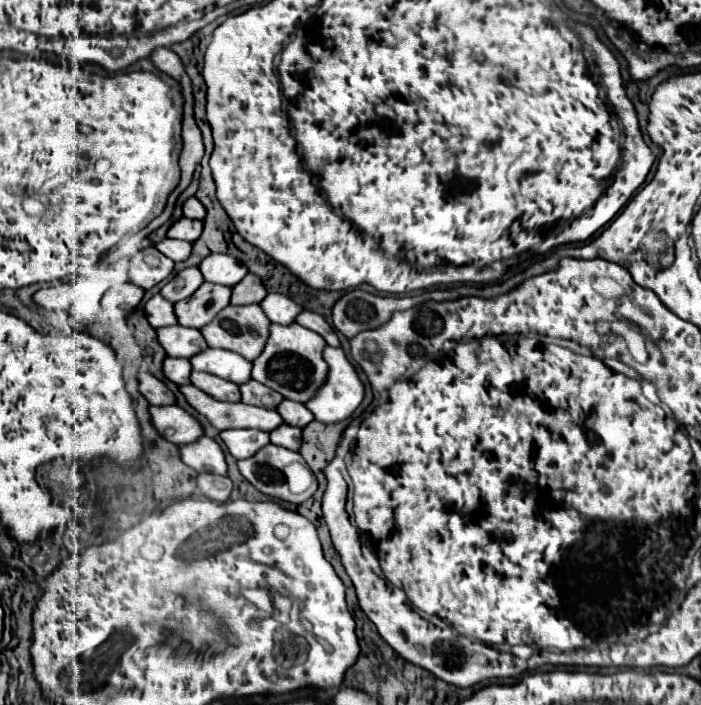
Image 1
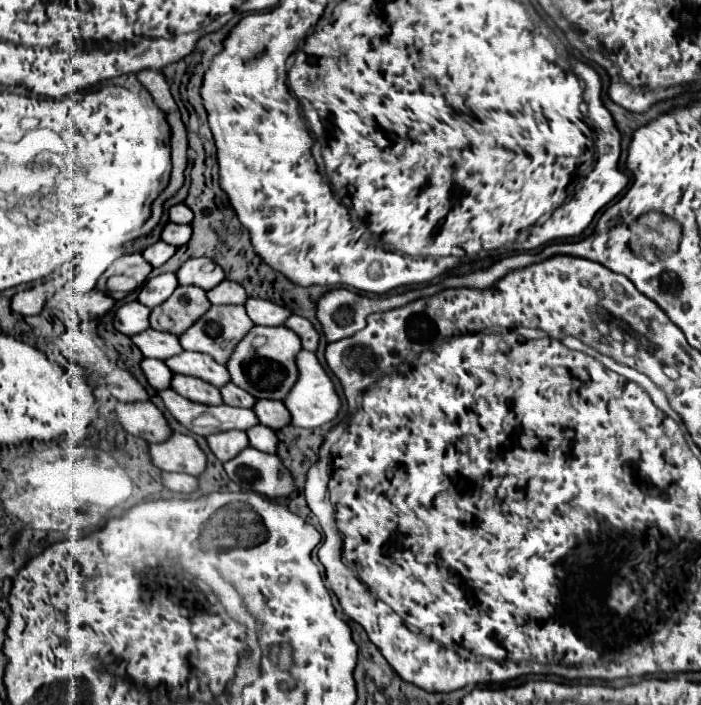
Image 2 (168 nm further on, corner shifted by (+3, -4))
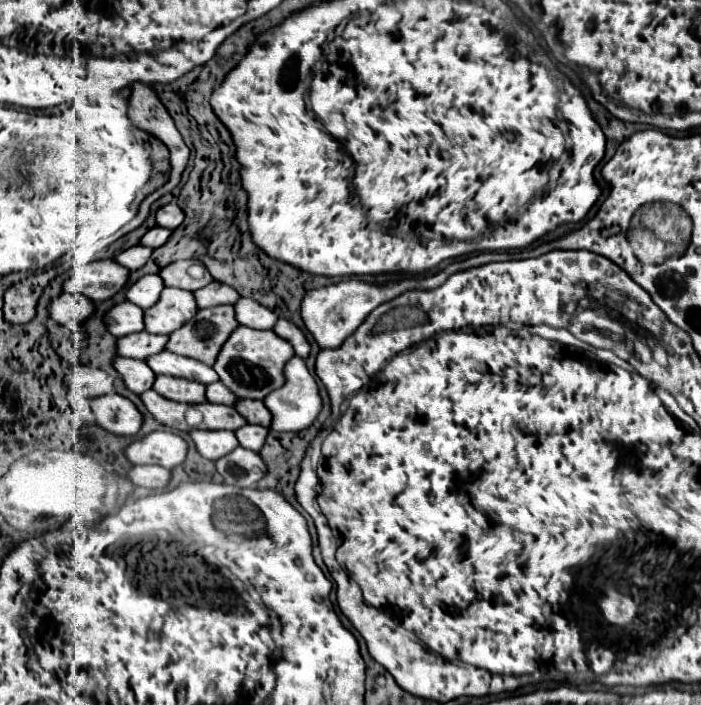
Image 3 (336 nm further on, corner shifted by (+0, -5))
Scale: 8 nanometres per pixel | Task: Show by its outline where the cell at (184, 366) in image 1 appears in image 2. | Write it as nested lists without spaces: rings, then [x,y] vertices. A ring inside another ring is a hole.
[[[143,358],[143,362],[139,362],[147,382],[151,388],[165,390],[171,384],[171,370],[161,362],[161,360],[153,360],[153,358]]]

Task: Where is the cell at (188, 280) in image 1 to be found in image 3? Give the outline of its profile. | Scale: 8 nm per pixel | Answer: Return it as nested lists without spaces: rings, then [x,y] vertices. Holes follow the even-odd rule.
[[[144,275],[142,279],[138,279],[126,293],[128,301],[136,303],[138,307],[142,309],[148,309],[152,307],[158,299],[160,299],[160,293],[164,289],[164,283],[162,283],[162,277],[158,275]]]

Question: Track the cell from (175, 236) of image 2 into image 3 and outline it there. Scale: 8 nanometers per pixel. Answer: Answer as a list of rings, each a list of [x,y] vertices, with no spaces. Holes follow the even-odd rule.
[[[154,227],[154,229],[150,229],[150,231],[148,231],[148,233],[142,237],[142,245],[152,247],[152,249],[162,247],[162,243],[166,243],[166,239],[170,239],[170,235],[172,235],[172,233],[174,233],[172,229]]]

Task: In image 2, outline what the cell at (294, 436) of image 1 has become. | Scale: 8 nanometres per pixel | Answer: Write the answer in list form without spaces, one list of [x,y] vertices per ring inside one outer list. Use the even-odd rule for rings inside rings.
[[[257,424],[257,426],[247,430],[247,438],[249,438],[249,446],[251,448],[275,454],[275,444],[277,444],[275,430],[271,430],[271,428],[263,426],[263,424]]]

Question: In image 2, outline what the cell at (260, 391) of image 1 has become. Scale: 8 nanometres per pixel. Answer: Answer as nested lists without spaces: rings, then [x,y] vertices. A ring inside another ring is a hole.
[[[225,384],[219,388],[219,392],[221,392],[223,402],[229,406],[251,408],[255,404],[255,398],[251,398],[251,394],[247,394],[245,390],[239,390],[239,386],[235,386],[235,384]]]

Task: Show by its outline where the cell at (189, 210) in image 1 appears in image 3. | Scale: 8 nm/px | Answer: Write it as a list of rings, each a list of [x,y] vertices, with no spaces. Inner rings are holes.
[[[176,201],[164,205],[158,213],[156,213],[156,221],[160,227],[168,227],[168,229],[176,229],[178,225],[182,225],[186,219],[184,211],[178,207]]]

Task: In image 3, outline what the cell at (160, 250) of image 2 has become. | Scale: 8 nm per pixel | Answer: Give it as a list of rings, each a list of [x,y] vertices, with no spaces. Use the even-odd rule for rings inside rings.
[[[138,245],[138,247],[130,247],[130,249],[122,251],[122,253],[116,255],[114,259],[116,259],[120,265],[128,267],[130,271],[136,271],[136,269],[140,269],[140,267],[146,265],[146,261],[150,259],[152,251],[154,251],[154,249],[150,249],[150,247],[142,247],[142,245]]]

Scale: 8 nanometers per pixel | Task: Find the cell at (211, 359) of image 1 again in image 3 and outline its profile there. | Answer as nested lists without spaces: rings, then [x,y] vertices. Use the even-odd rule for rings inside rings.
[[[162,351],[158,355],[152,355],[152,357],[146,359],[146,363],[150,365],[150,369],[156,375],[184,377],[184,379],[200,381],[204,385],[210,385],[210,383],[218,381],[218,373],[210,365],[198,363],[196,359],[190,359],[190,357],[176,355],[172,351]]]

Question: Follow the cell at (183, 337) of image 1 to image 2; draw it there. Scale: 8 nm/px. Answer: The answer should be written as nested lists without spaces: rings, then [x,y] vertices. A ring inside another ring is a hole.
[[[151,328],[141,332],[141,334],[131,336],[131,342],[139,348],[139,352],[145,358],[165,360],[165,358],[171,358],[171,356],[183,352],[183,348],[179,346],[179,338],[175,334],[157,332],[157,330],[151,330]]]

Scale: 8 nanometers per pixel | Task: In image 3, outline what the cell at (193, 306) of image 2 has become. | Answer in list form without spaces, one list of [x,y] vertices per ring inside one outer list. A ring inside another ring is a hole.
[[[164,289],[158,303],[144,311],[144,325],[148,333],[170,335],[198,313],[194,293],[182,289]]]

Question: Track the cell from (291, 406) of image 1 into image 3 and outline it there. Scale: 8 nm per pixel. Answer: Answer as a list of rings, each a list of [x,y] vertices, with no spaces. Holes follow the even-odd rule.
[[[238,399],[236,411],[238,411],[242,417],[246,417],[248,423],[262,425],[262,427],[270,427],[270,423],[272,423],[272,415],[270,415],[270,411],[266,411],[266,405],[264,405],[262,401]]]

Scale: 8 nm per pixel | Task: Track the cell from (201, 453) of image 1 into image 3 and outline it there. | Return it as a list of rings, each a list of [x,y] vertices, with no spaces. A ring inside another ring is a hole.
[[[154,431],[126,447],[126,457],[134,465],[162,465],[174,469],[186,461],[188,443],[170,431]]]

